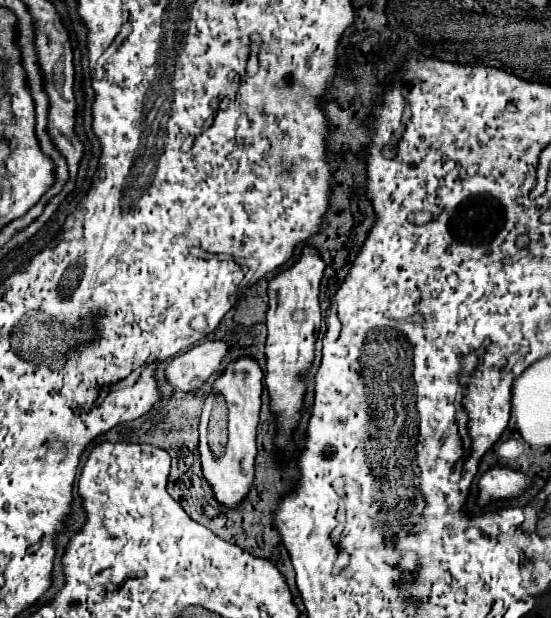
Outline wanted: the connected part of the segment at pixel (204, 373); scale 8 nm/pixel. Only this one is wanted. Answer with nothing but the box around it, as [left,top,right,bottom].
[165,341,227,391]

